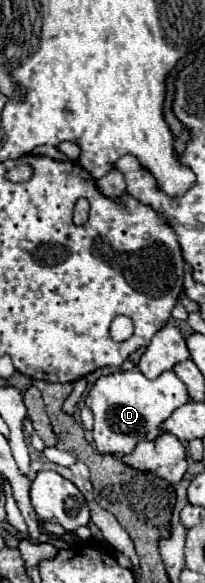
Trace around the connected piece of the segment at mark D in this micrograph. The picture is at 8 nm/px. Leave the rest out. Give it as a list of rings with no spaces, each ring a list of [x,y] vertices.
[[[139,369],[101,375],[85,399],[95,419],[93,441],[97,451],[115,455],[131,453],[139,441],[161,435],[159,425],[187,401],[187,387],[183,387],[183,381],[173,371],[165,371],[157,379],[147,379]]]

